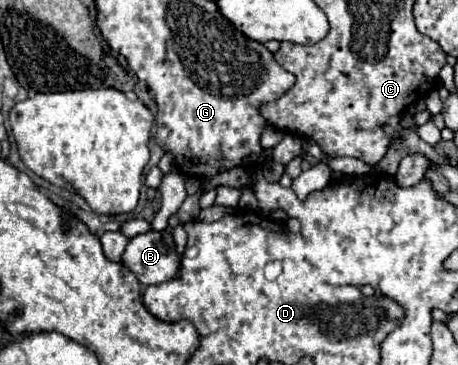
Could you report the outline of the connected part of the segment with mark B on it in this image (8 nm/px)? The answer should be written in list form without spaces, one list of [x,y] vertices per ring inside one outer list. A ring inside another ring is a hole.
[[[152,229],[132,237],[122,253],[122,263],[146,287],[174,279],[178,271],[178,255],[172,231]]]

